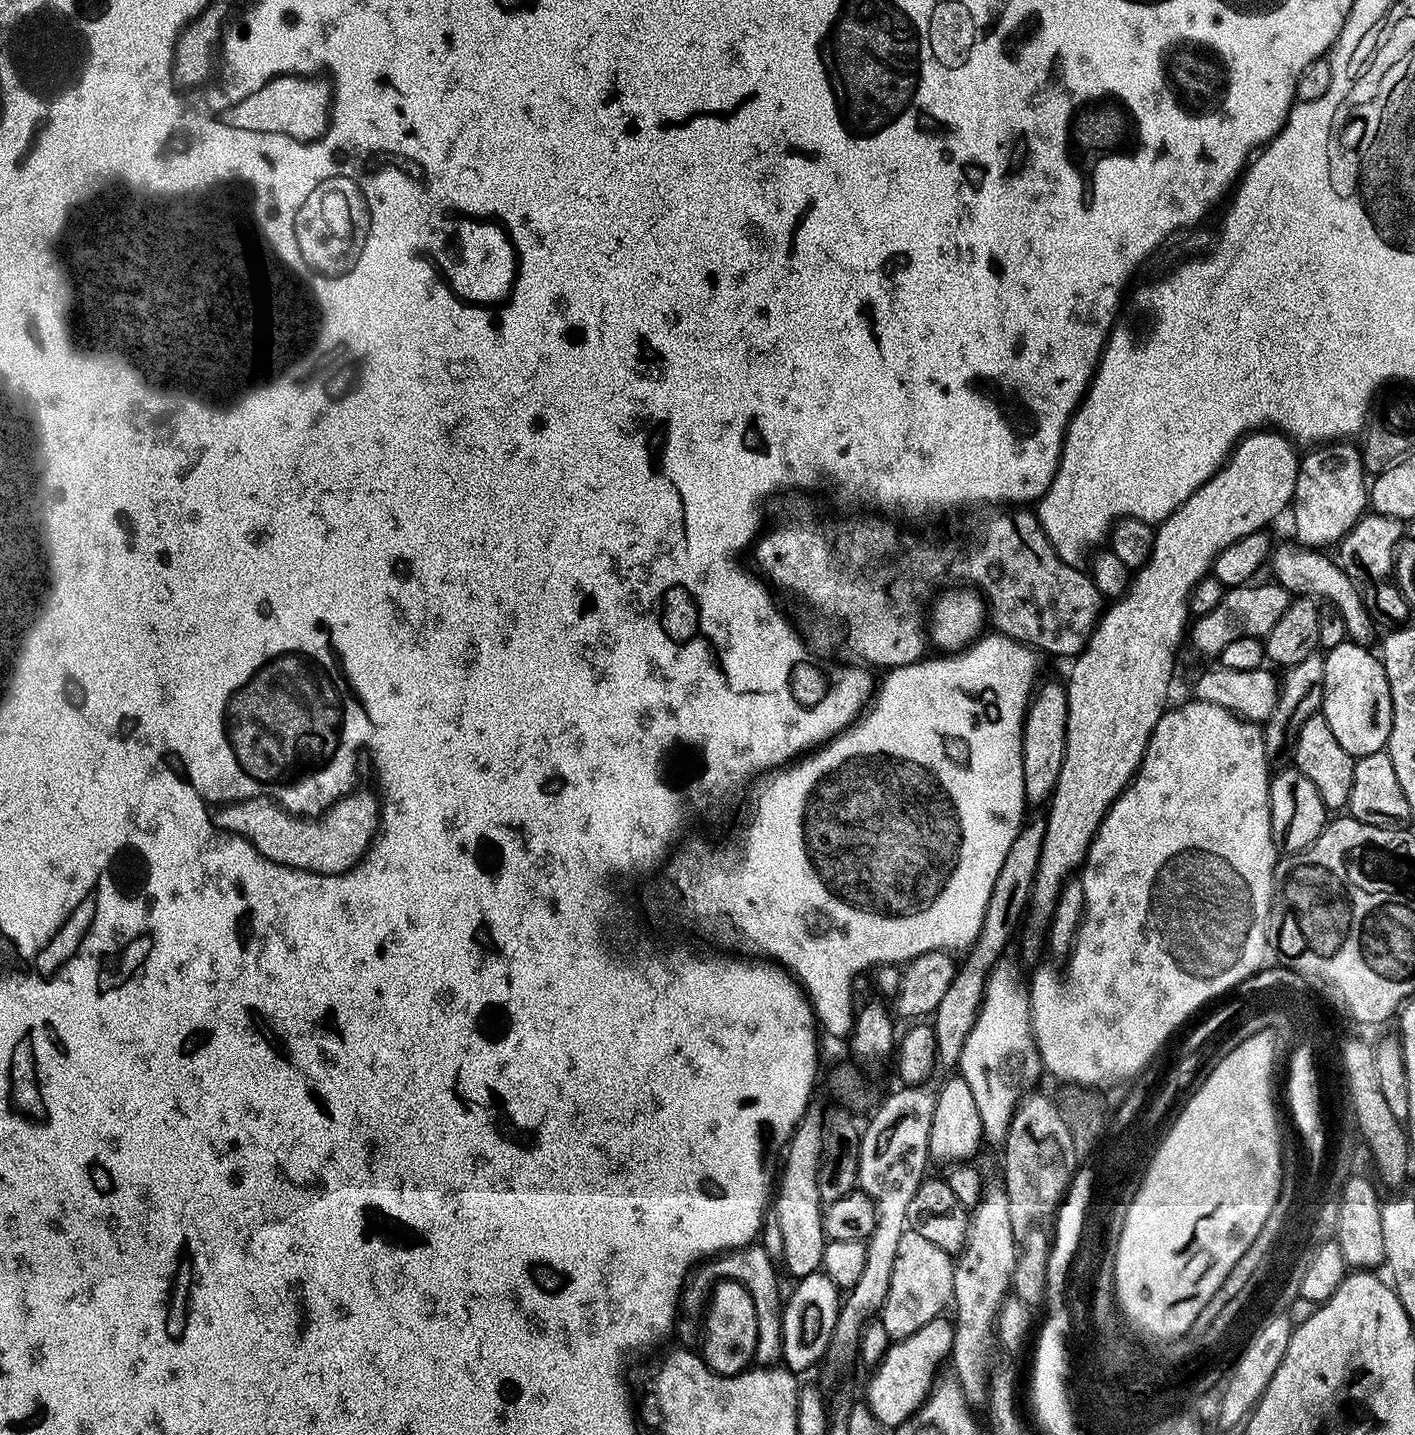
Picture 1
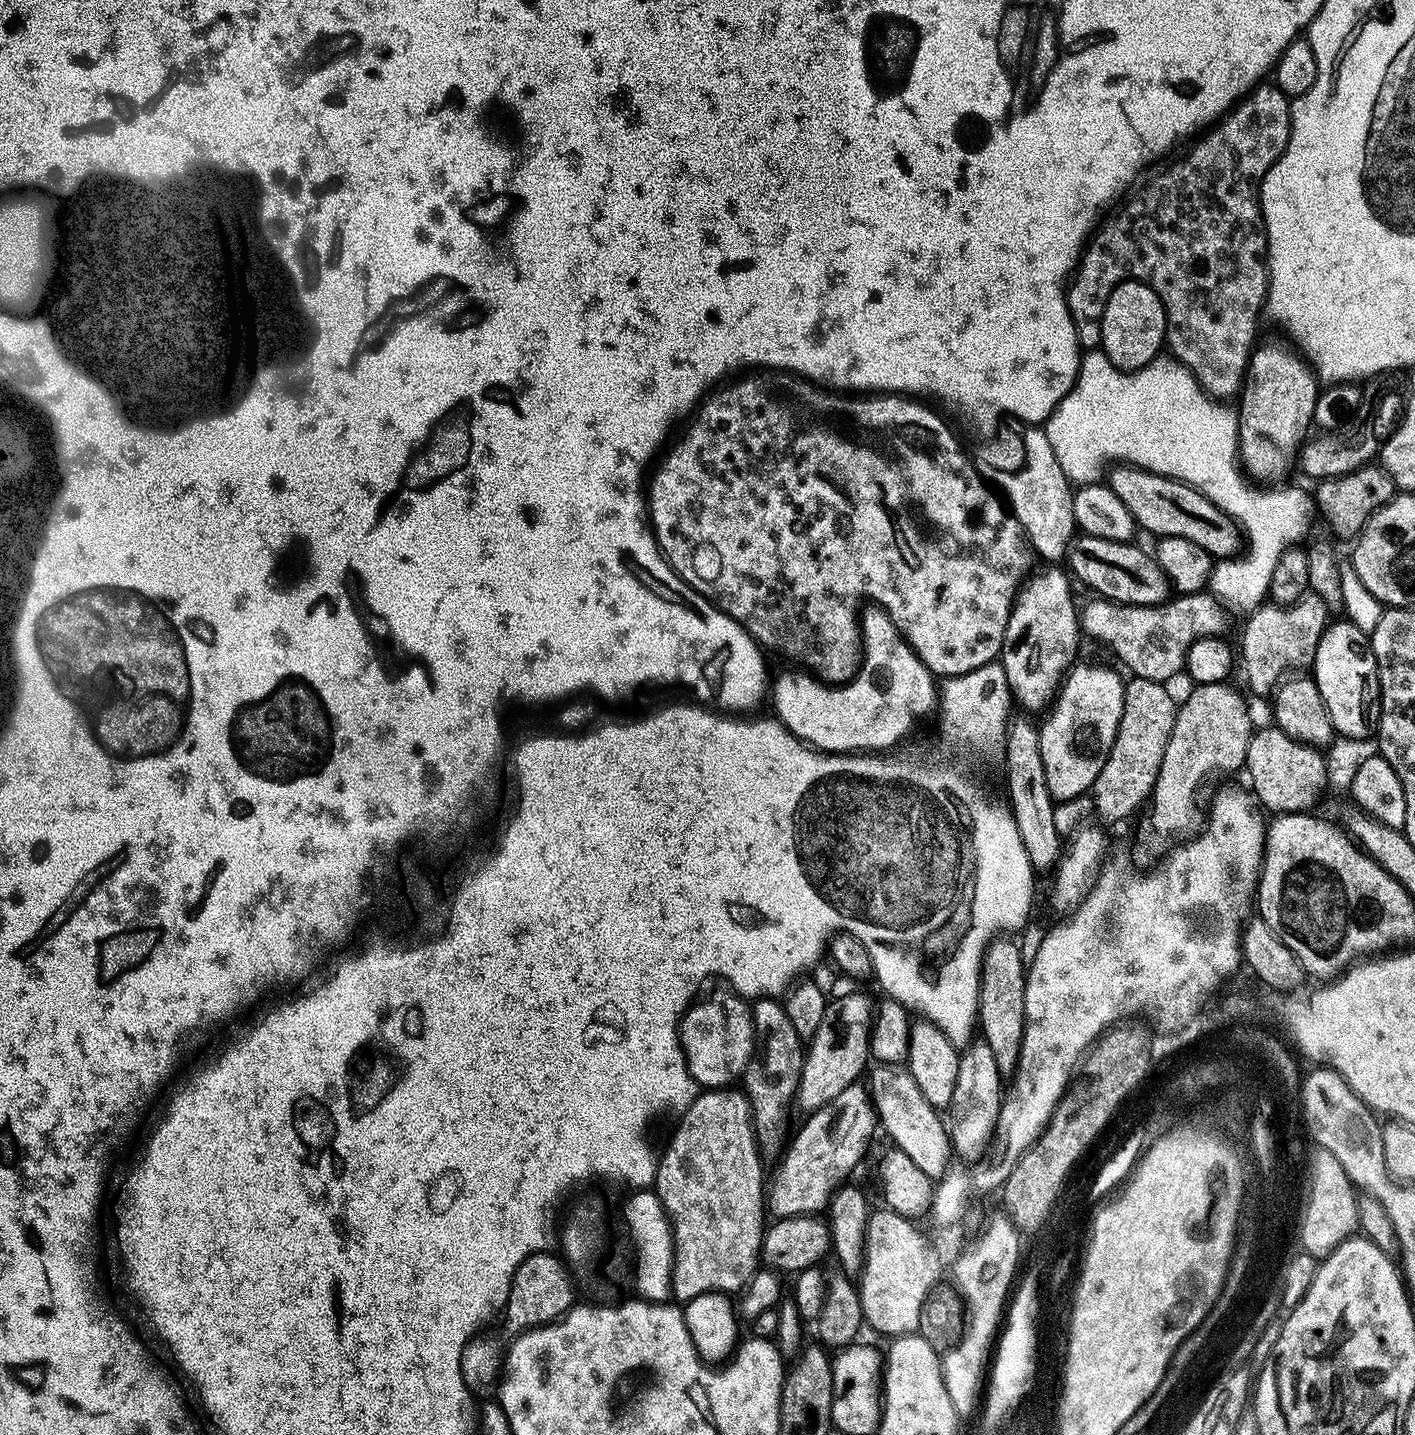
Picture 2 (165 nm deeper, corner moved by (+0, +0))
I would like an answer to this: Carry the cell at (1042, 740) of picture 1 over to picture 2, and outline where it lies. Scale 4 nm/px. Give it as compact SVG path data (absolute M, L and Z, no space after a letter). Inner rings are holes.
M1044 566L1041 572L1033 571L1025 579L1016 594L1016 600L1012 603L1012 613L1006 622L1006 634L1002 638L998 662L1004 668L1008 691L1011 692L1013 701L1017 705L1020 703L1025 708L1021 709L1028 714L1036 714L1032 712L1044 714L1051 709L1056 693L1060 691L1060 686L1064 683L1064 677L1078 660L1076 651L1080 648L1080 640L1082 641L1080 614L1078 604L1072 601L1072 588L1068 585L1069 573L1063 567L1061 568L1060 566Z

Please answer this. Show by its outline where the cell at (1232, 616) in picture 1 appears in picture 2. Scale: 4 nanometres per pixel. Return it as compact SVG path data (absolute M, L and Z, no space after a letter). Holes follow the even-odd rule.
M1207 591L1203 592L1189 592L1187 594L1177 595L1175 598L1169 598L1162 604L1153 604L1152 606L1138 606L1137 604L1113 604L1111 600L1106 600L1103 598L1092 598L1092 601L1088 605L1081 607L1079 609L1080 614L1080 627L1082 629L1083 635L1088 636L1092 640L1097 640L1100 644L1108 644L1108 648L1129 668L1131 675L1138 679L1152 679L1156 683L1163 684L1165 682L1171 682L1176 675L1183 673L1185 671L1185 664L1187 662L1187 652L1194 645L1194 642L1198 642L1204 636L1217 636L1219 637L1224 631L1223 628L1228 624L1229 613L1226 611L1225 605L1221 601L1217 600L1215 596L1209 594Z

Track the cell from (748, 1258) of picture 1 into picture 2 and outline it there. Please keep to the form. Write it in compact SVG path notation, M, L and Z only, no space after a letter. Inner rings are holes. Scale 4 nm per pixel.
M729 1086L704 1090L697 1095L696 1101L683 1109L680 1125L676 1128L676 1133L672 1136L672 1141L668 1144L668 1149L664 1152L664 1157L659 1157L656 1168L656 1183L654 1191L658 1195L663 1208L666 1211L670 1225L672 1227L672 1250L673 1266L671 1272L671 1295L675 1301L685 1304L702 1295L704 1292L722 1292L727 1294L739 1293L748 1284L752 1276L758 1271L758 1261L760 1259L760 1244L766 1229L766 1172L764 1176L764 1164L760 1161L761 1149L758 1147L756 1139L756 1129L752 1127L752 1107L747 1096L739 1087Z

